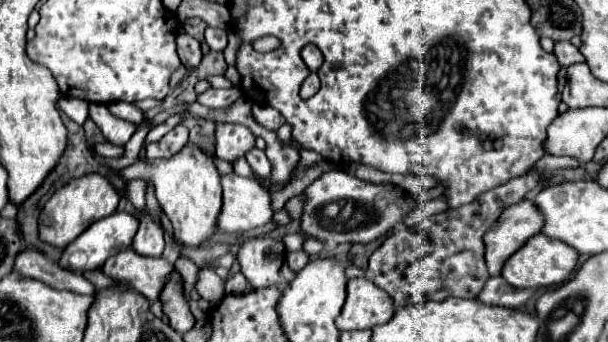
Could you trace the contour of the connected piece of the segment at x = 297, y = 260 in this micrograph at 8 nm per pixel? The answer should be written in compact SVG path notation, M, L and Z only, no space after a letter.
M298 250L298 252L288 252L288 254L286 254L286 262L288 262L288 266L290 266L294 272L300 272L300 270L308 264L308 260L310 260L310 256L308 256L306 252L302 252L302 250Z

